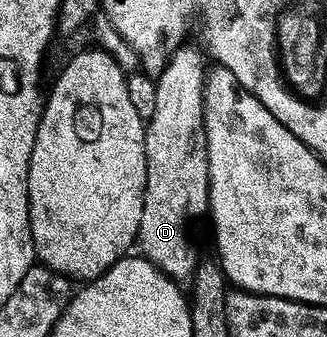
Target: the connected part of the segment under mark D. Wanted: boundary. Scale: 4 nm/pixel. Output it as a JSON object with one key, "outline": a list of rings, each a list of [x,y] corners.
{"outline":[[[182,46],[170,55],[160,76],[156,77],[155,114],[145,126],[145,157],[147,182],[143,198],[143,218],[135,241],[140,255],[178,282],[189,282],[197,269],[199,255],[193,245],[193,227],[197,220],[206,219],[209,210],[209,163],[207,162],[207,134],[205,133],[205,78],[207,56],[199,47]]]}

